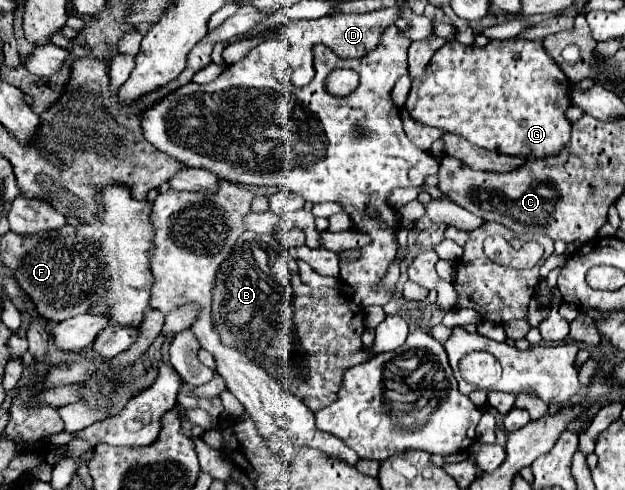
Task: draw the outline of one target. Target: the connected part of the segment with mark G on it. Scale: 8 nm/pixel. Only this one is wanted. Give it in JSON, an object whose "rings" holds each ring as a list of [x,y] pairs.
{"rings":[[[518,37],[504,41],[492,39],[484,47],[448,41],[442,49],[438,49],[438,53],[434,53],[426,77],[412,83],[406,109],[424,125],[458,133],[466,141],[490,151],[532,161],[558,155],[570,141],[572,123],[566,117],[566,109],[570,107],[570,87],[564,85],[568,85],[568,77],[538,41]]]}

